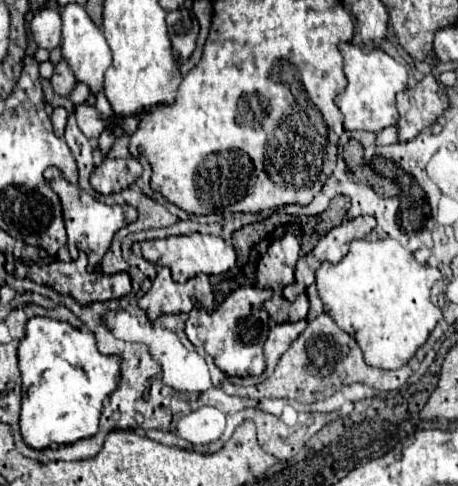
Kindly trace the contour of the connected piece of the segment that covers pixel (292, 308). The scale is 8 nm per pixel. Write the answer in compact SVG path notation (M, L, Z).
M302 293L298 295L294 301L288 301L288 307L286 307L286 313L288 313L289 322L297 322L307 317L310 308L308 297Z

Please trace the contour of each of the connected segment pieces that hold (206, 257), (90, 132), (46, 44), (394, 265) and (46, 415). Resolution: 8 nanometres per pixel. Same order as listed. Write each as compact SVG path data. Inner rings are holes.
M190 233L190 235L178 235L178 237L166 237L158 239L158 251L160 261L158 265L168 267L172 271L172 279L178 283L184 283L192 279L198 273L206 275L218 275L236 265L236 253L230 243L226 243L222 237L214 235L202 235L202 233Z
M86 103L76 105L74 115L76 115L76 123L78 123L80 131L88 137L88 141L90 141L92 145L96 145L100 133L102 133L104 127L106 127L106 121L102 121L102 119L98 117L96 109L94 109L94 107L88 107Z
M42 7L38 13L34 13L34 19L30 23L30 31L32 31L32 37L38 43L38 47L48 49L48 51L58 47L60 39L62 39L60 13L50 7Z
M360 239L352 241L348 255L340 263L324 261L316 269L316 287L326 311L340 329L358 341L368 365L400 369L426 343L442 319L442 311L430 301L430 289L440 277L438 269L420 265L394 239Z
M32 317L26 321L26 333L20 339L18 347L20 373L22 373L22 411L20 411L20 429L24 441L34 449L50 447L52 443L68 445L78 439L96 435L98 419L104 399L118 387L120 375L120 357L102 355L96 349L96 339L92 333L82 333L66 321L50 317Z

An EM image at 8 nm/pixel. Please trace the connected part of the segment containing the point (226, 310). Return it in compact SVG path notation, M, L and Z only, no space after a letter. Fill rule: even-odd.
M240 287L232 291L212 313L208 313L202 307L194 307L188 313L186 321L186 335L188 339L198 347L204 347L204 351L214 359L218 369L222 369L230 377L248 377L248 375L260 375L266 367L264 363L264 339L268 335L268 313L264 311L262 303L272 295L268 289L260 287Z

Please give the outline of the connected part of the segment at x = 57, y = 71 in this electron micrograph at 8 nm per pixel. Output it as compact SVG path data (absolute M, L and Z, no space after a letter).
M60 61L60 63L54 67L54 75L52 75L50 83L52 83L54 93L58 93L58 95L70 95L70 91L72 91L74 85L76 85L76 77L74 77L74 73L70 71L70 67L68 67L66 61Z

